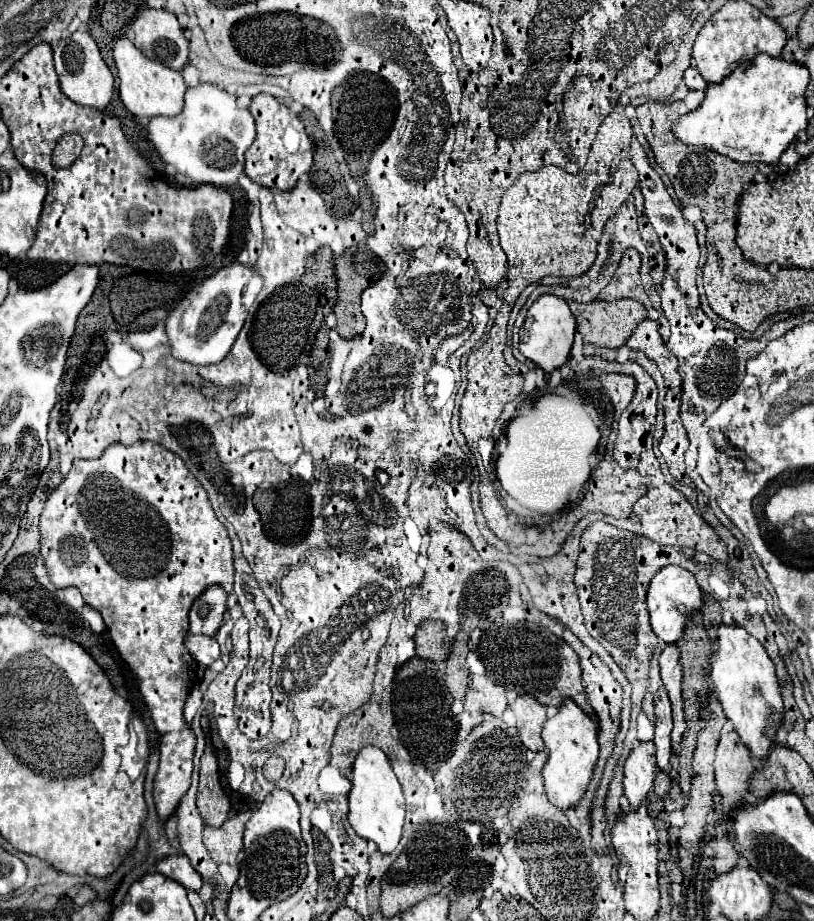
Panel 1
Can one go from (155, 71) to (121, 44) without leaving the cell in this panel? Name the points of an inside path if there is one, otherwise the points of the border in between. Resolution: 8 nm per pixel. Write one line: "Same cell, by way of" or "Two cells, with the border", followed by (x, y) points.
Same cell, by way of (134, 66)

